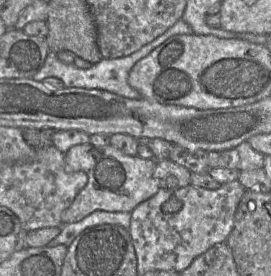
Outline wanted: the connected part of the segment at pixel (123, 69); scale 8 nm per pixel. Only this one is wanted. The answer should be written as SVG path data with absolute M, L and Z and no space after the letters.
M182 19L176 22L172 27L167 29L163 34L155 38L150 43L143 46L136 52L121 58L105 59L103 58L96 64L93 64L89 69L80 69L73 64L66 64L58 59L57 53L49 52L43 67L33 77L35 81L42 81L46 78L55 77L60 79L66 88L85 88L85 89L100 89L116 95L129 98L140 99L141 94L133 89L128 84L128 75L132 67L142 58L146 57L152 50L162 44L168 38L174 35L194 34L192 28Z

